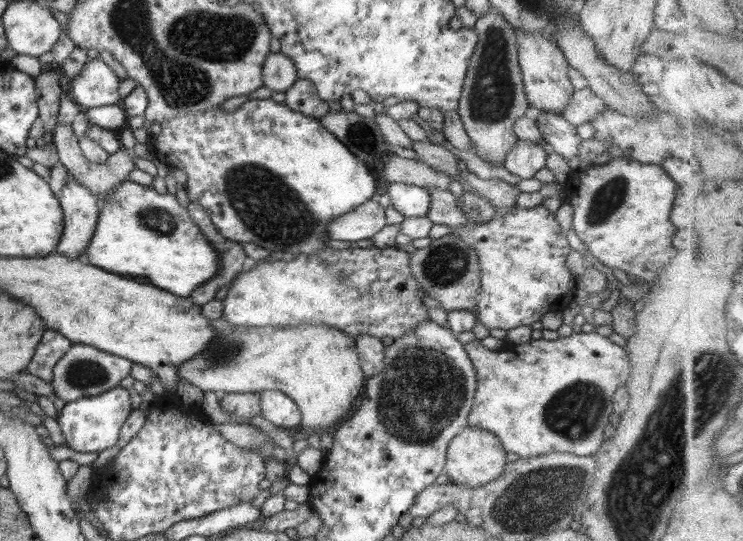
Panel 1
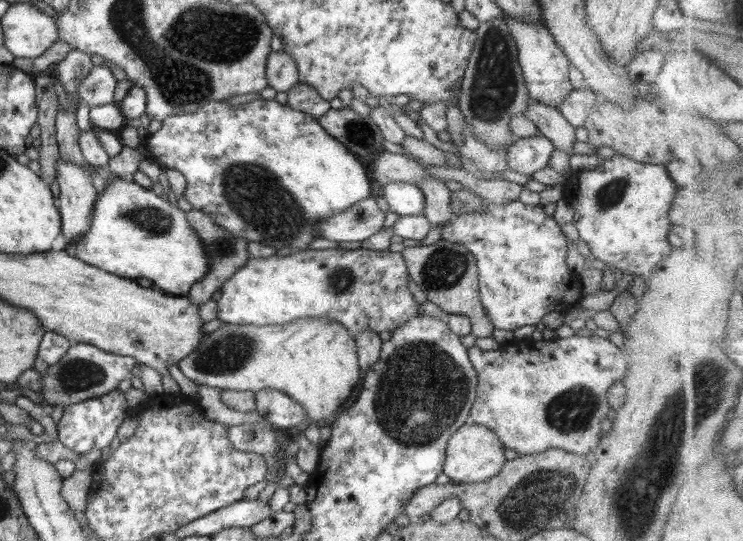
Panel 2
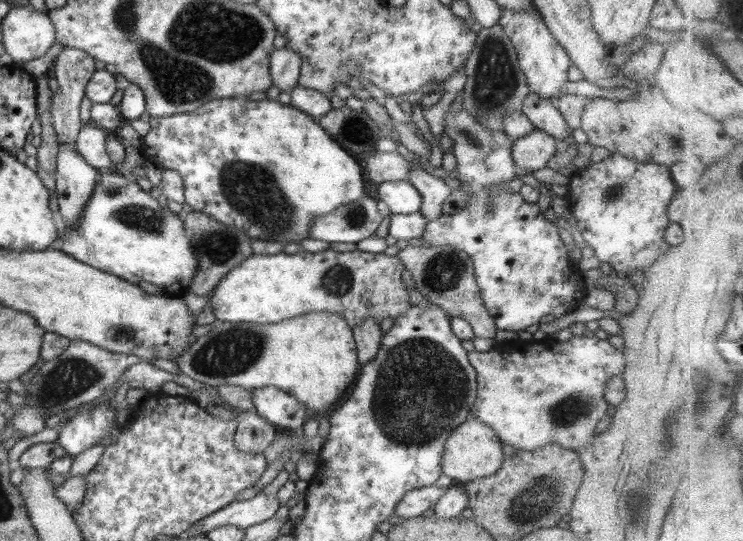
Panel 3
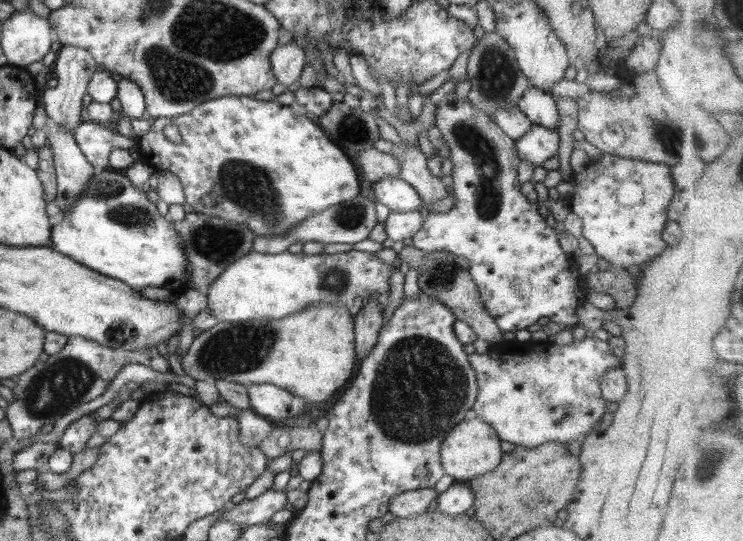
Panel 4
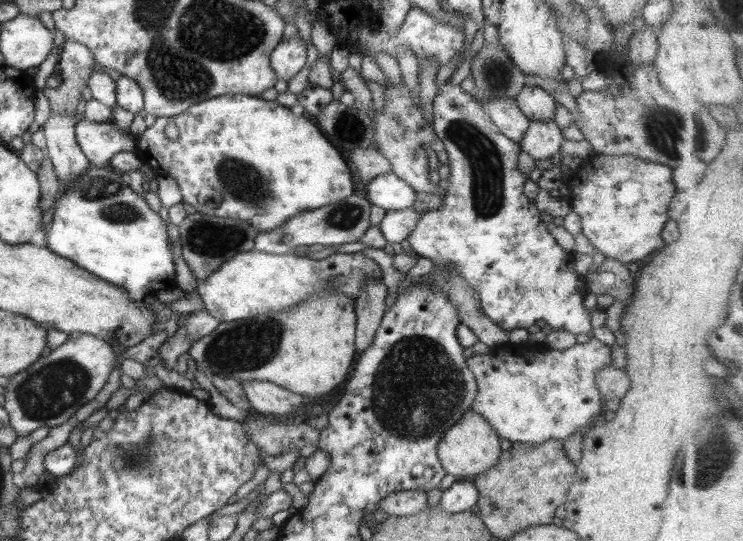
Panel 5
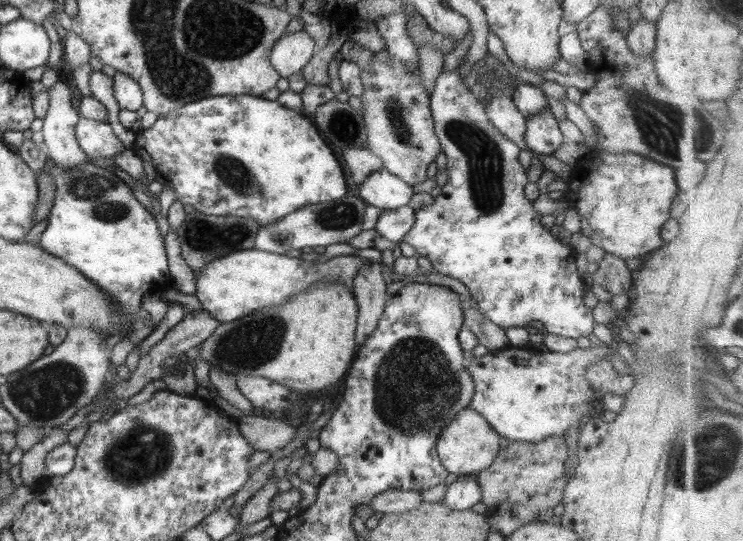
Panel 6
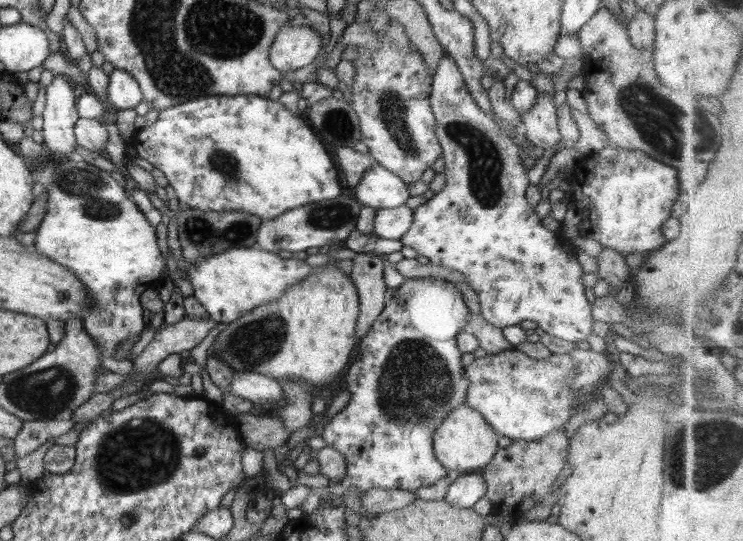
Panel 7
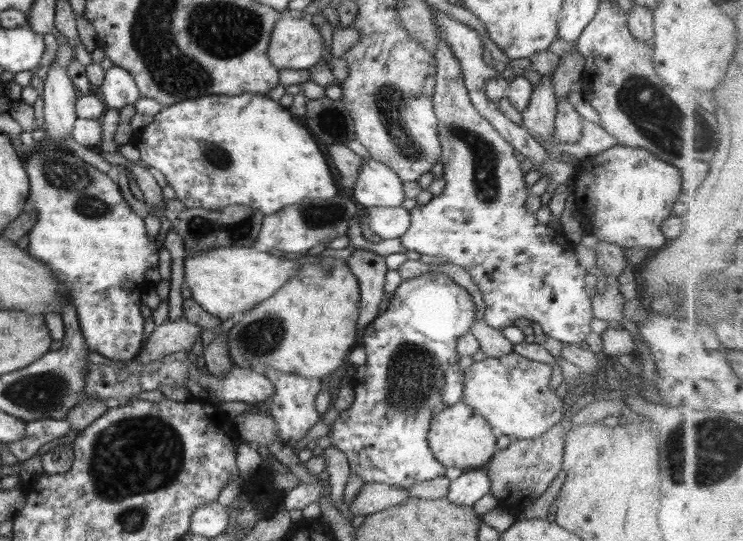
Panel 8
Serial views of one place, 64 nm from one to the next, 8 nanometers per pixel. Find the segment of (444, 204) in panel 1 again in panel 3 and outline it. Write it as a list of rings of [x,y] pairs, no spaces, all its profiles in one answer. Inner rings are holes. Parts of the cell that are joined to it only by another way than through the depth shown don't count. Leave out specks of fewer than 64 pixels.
[[[414,158],[411,162],[412,167],[408,171],[407,181],[413,184],[422,196],[420,213],[426,217],[426,220],[434,220],[442,215],[442,204],[453,190],[444,183],[444,180],[436,178],[417,164]]]

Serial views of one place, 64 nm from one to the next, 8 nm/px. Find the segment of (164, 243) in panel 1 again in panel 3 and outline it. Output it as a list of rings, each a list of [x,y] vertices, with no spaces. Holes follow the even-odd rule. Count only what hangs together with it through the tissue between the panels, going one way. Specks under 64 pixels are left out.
[[[101,172],[95,182],[92,197],[84,205],[78,225],[68,227],[62,234],[62,252],[73,256],[76,260],[108,272],[132,284],[150,283],[156,285],[169,295],[182,295],[189,288],[198,270],[198,256],[194,252],[194,244],[186,234],[182,217],[174,214],[164,204],[162,198],[153,198],[138,185],[136,180],[118,173]]]

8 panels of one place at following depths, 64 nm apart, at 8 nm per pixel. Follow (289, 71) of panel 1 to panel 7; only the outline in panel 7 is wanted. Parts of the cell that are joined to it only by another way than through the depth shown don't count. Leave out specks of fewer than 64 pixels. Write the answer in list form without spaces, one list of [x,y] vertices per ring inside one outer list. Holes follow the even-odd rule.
[[[284,23],[270,45],[269,59],[281,73],[312,64],[322,50],[322,40],[309,23],[297,26]]]

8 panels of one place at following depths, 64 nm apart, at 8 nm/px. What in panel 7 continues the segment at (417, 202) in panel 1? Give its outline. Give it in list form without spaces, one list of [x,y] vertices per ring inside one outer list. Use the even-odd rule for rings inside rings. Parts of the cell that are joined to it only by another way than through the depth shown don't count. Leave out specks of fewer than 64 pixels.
[[[374,163],[355,186],[354,196],[364,207],[398,208],[405,204],[410,192],[408,183],[380,163]]]

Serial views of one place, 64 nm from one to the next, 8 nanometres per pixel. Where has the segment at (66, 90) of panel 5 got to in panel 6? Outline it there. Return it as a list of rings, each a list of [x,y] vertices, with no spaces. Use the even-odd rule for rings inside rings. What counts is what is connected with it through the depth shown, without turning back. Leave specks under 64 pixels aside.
[[[67,31],[67,35],[61,40],[63,46],[62,69],[60,73],[70,85],[70,99],[77,104],[79,93],[74,80],[74,69],[89,62],[91,58],[90,45],[82,37]]]

